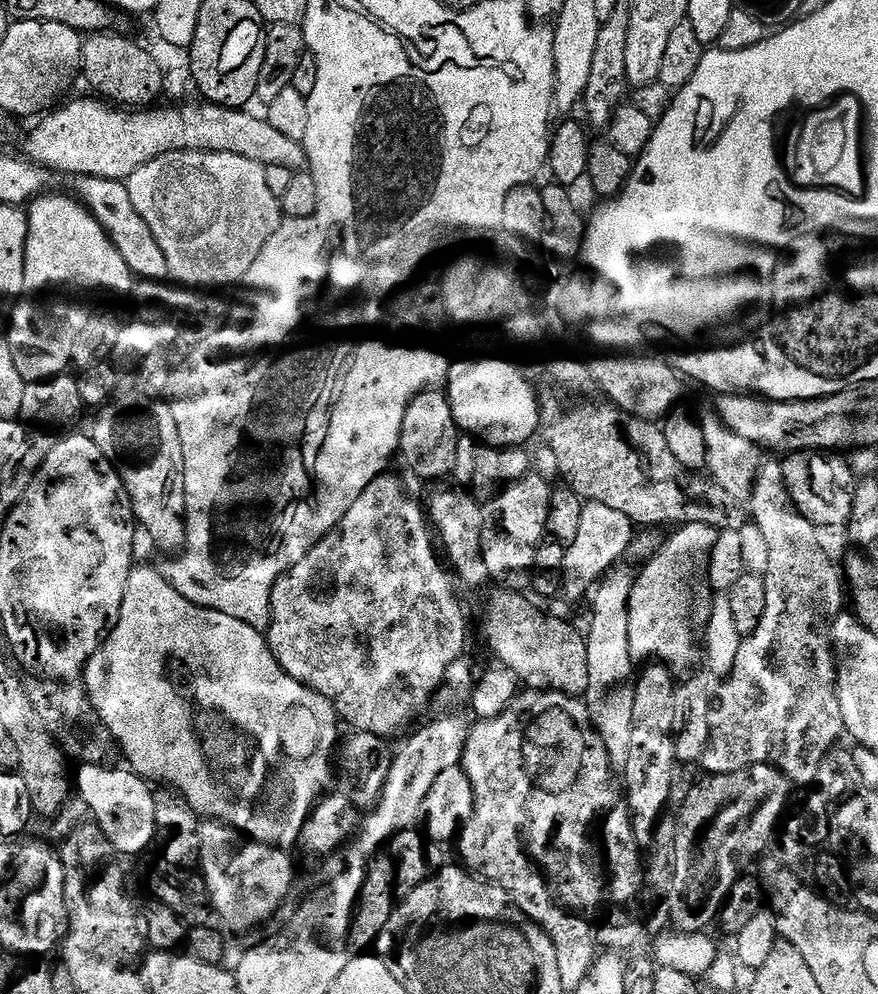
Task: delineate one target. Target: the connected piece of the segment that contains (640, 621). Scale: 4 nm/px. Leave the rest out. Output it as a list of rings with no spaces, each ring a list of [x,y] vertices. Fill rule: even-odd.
[[[685,524],[683,526],[677,527],[676,532],[673,536],[669,535],[663,546],[658,550],[658,554],[652,557],[651,560],[647,561],[643,565],[644,568],[635,577],[634,583],[632,585],[632,594],[630,596],[630,602],[628,603],[628,637],[630,638],[630,654],[632,655],[633,661],[640,662],[643,656],[656,656],[655,658],[659,663],[666,664],[672,670],[673,673],[679,674],[679,672],[684,672],[687,668],[692,668],[696,664],[696,659],[701,659],[702,652],[698,647],[698,640],[696,644],[696,635],[703,633],[708,626],[708,619],[712,613],[712,601],[714,599],[714,591],[712,590],[710,584],[708,583],[708,563],[711,560],[711,551],[714,550],[715,540],[717,538],[717,531],[710,526],[705,524]]]

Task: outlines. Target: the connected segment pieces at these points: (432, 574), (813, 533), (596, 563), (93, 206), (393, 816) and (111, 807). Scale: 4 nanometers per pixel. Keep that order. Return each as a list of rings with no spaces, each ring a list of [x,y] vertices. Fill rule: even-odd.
[[[385,474],[374,478],[374,482],[370,482],[370,486],[362,490],[354,506],[346,510],[344,517],[329,530],[328,535],[323,536],[308,551],[306,558],[302,558],[302,562],[298,562],[286,575],[276,580],[272,591],[272,623],[266,629],[270,650],[278,666],[282,666],[282,670],[286,670],[290,678],[294,678],[299,684],[305,684],[307,688],[329,700],[336,709],[337,717],[343,723],[345,720],[350,726],[349,729],[385,738],[393,738],[392,736],[398,735],[399,732],[407,733],[417,723],[415,720],[427,710],[428,704],[430,708],[436,693],[444,685],[445,678],[449,676],[450,666],[454,666],[454,662],[465,655],[464,643],[468,640],[468,624],[464,621],[464,608],[456,597],[457,585],[449,569],[442,563],[441,557],[440,560],[436,557],[438,548],[434,543],[434,532],[425,511],[421,505],[419,508],[408,497],[408,492],[400,485],[399,478],[392,475]]]
[[[761,459],[760,473],[752,487],[750,507],[751,523],[762,530],[770,552],[770,566],[763,576],[766,611],[762,613],[758,630],[741,639],[734,670],[721,683],[724,685],[720,692],[718,688],[702,768],[705,768],[705,773],[721,776],[749,768],[752,764],[771,764],[793,785],[812,786],[817,783],[826,754],[833,751],[843,741],[840,739],[846,736],[842,706],[838,702],[837,663],[830,635],[830,622],[845,611],[846,582],[838,564],[828,557],[827,550],[820,545],[821,533],[816,525],[796,511],[794,498],[790,498],[790,490],[786,490],[784,466],[779,459]]]
[[[602,502],[585,503],[578,535],[564,550],[563,595],[572,600],[582,599],[588,591],[589,595],[625,559],[633,535],[634,525],[626,514],[611,506],[602,506]]]
[[[81,176],[76,180],[75,195],[79,197],[85,208],[88,208],[96,216],[96,221],[106,230],[108,237],[114,242],[114,246],[126,258],[128,268],[137,277],[161,282],[169,279],[166,254],[162,254],[162,246],[158,246],[158,238],[146,226],[142,214],[134,208],[130,202],[130,190],[123,180],[111,180],[98,176]]]
[[[460,714],[445,716],[448,716],[445,720],[438,720],[426,728],[417,727],[407,737],[409,740],[393,755],[390,774],[384,783],[380,801],[363,817],[360,831],[356,833],[347,849],[349,865],[363,865],[377,855],[383,849],[380,847],[383,844],[385,847],[393,836],[415,829],[424,811],[426,794],[430,794],[434,782],[446,770],[461,767],[470,724],[469,721],[464,721]]]
[[[80,764],[74,772],[74,788],[92,811],[91,819],[99,824],[108,841],[115,846],[121,857],[136,856],[149,847],[156,839],[154,826],[154,792],[149,781],[143,780],[131,770],[123,767]]]

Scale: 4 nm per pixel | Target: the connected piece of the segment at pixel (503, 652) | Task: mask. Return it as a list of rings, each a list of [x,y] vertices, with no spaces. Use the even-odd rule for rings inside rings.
[[[496,590],[484,608],[484,640],[499,663],[513,672],[525,689],[533,692],[561,692],[583,697],[590,686],[588,642],[583,631],[572,624],[547,616],[528,601],[527,595]]]

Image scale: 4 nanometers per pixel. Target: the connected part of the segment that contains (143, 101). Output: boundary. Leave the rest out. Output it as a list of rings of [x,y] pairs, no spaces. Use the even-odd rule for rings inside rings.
[[[116,30],[94,32],[84,40],[80,67],[83,79],[88,79],[89,86],[96,91],[93,93],[122,106],[155,105],[164,88],[164,72],[159,62],[138,41],[119,36]]]

